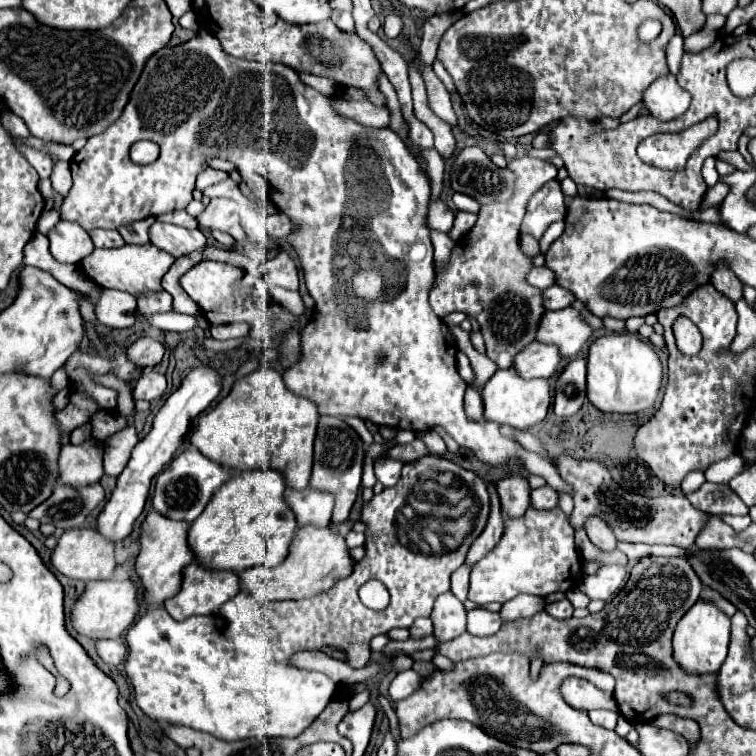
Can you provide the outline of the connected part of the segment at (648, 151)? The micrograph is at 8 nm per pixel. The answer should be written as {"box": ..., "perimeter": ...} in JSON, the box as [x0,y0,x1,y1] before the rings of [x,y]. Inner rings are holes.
{"box":[638,117,718,171],"perimeter":[[[708,117],[704,123],[696,123],[696,125],[688,127],[686,131],[680,131],[680,133],[658,133],[649,136],[638,145],[638,157],[644,163],[658,167],[658,169],[664,169],[664,171],[684,171],[688,157],[692,157],[696,147],[700,147],[708,137],[712,137],[712,133],[716,133],[716,129],[718,129],[718,119]]]}

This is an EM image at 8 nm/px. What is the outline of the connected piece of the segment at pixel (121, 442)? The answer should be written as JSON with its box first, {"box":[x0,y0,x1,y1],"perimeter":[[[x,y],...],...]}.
{"box":[104,427,138,477],"perimeter":[[[126,427],[126,429],[114,433],[112,437],[106,439],[106,449],[104,449],[104,471],[106,471],[106,475],[118,477],[124,471],[136,443],[138,443],[138,437],[136,437],[134,427]]]}

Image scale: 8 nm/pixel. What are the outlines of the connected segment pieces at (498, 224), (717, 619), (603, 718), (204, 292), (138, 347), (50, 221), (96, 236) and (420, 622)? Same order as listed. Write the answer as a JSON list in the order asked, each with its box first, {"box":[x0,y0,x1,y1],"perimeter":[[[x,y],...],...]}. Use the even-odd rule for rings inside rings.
[{"box":[430,157,556,369],"perimeter":[[[532,157],[510,161],[508,171],[516,175],[512,197],[508,201],[496,201],[482,207],[472,231],[456,241],[450,265],[446,273],[436,275],[436,283],[430,293],[430,305],[438,317],[462,311],[478,321],[486,343],[486,355],[500,369],[512,367],[516,353],[536,339],[540,319],[546,313],[542,291],[526,281],[530,269],[534,267],[534,259],[520,251],[518,241],[528,199],[536,193],[536,189],[542,189],[548,181],[556,179],[554,165]]]},{"box":[674,599,730,673],"perimeter":[[[698,599],[696,605],[680,619],[674,631],[674,659],[686,673],[712,673],[718,671],[726,659],[730,643],[730,617],[720,611],[712,601]]]},{"box":[588,711,618,729],"perimeter":[[[590,711],[588,715],[594,721],[594,725],[600,725],[604,729],[614,729],[616,727],[616,719],[618,719],[616,711]]]},{"box":[180,261,300,367],"perimeter":[[[202,261],[194,265],[190,271],[186,271],[180,279],[182,289],[190,295],[192,301],[198,303],[202,315],[208,319],[210,325],[224,325],[224,323],[250,323],[250,339],[246,343],[246,349],[250,351],[260,351],[260,349],[280,349],[284,359],[284,367],[292,367],[294,361],[298,359],[300,351],[300,335],[298,333],[288,333],[292,327],[298,323],[298,317],[288,313],[284,307],[276,305],[274,301],[258,301],[252,297],[252,291],[242,285],[244,273],[232,265],[226,263],[216,263],[216,261]],[[288,333],[288,335],[286,335]],[[286,335],[282,345],[276,345],[272,339]]]},{"box":[128,337,166,367],"perimeter":[[[140,337],[136,343],[128,347],[128,357],[142,367],[154,367],[162,361],[166,347],[162,341],[152,339],[152,337]]]},{"box":[38,209,60,235],"perimeter":[[[52,209],[52,211],[44,211],[42,215],[40,215],[40,219],[38,219],[38,233],[42,233],[42,235],[46,235],[56,223],[60,221],[60,215],[58,215],[58,211],[56,209]]]},{"box":[90,229,126,247],"perimeter":[[[94,229],[90,231],[90,237],[96,247],[122,247],[126,241],[118,231],[108,231],[108,229]]]},{"box":[410,617,432,639],"perimeter":[[[430,617],[416,619],[410,627],[410,639],[424,639],[428,635],[432,635],[432,619]]]}]

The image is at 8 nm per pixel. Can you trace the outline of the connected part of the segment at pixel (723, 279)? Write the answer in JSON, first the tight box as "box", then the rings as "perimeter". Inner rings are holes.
{"box":[712,265,744,303],"perimeter":[[[718,265],[716,267],[716,273],[712,275],[712,285],[724,293],[732,303],[740,301],[744,295],[742,295],[742,283],[738,281],[738,277],[734,277],[734,273],[730,269],[726,269],[724,265]]]}

